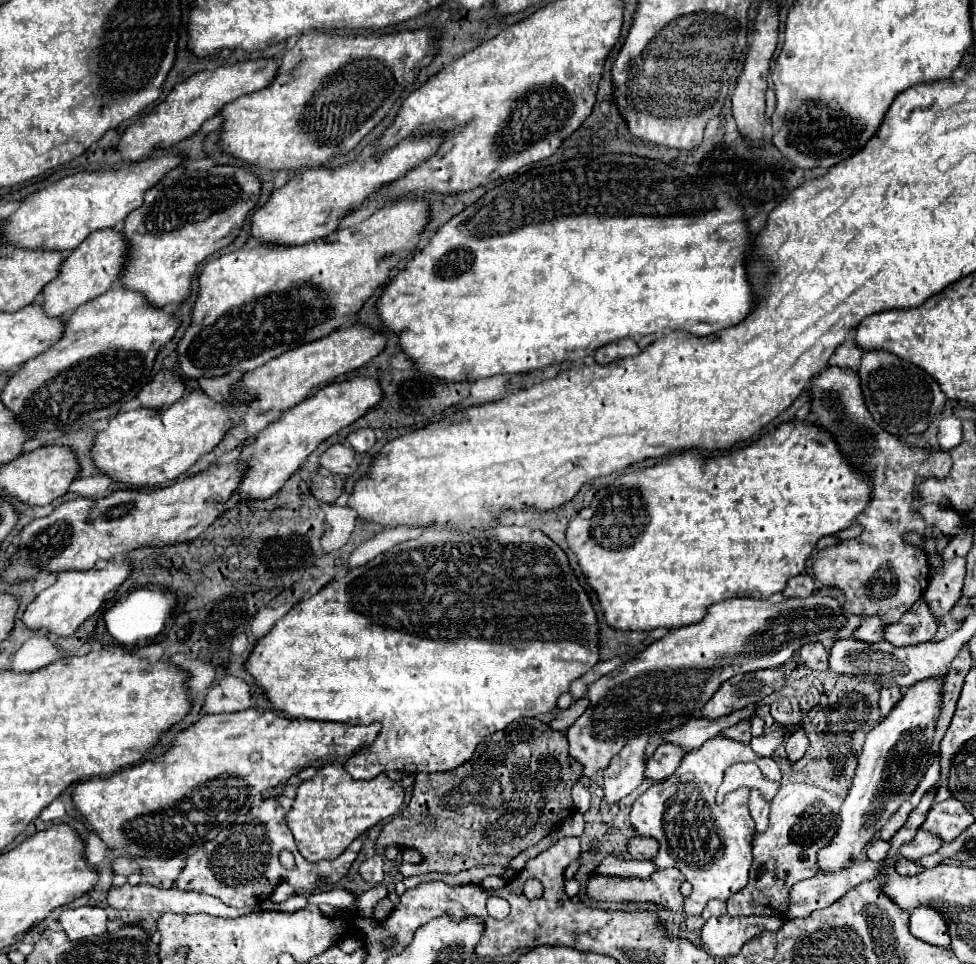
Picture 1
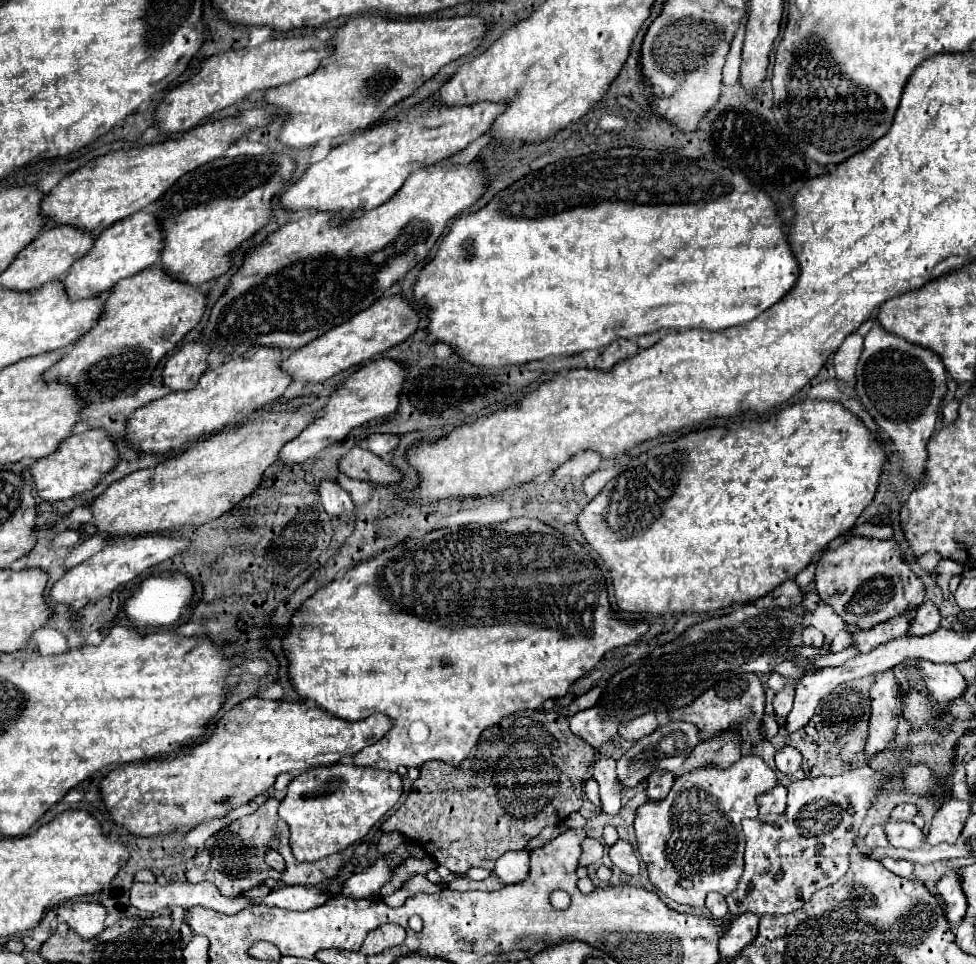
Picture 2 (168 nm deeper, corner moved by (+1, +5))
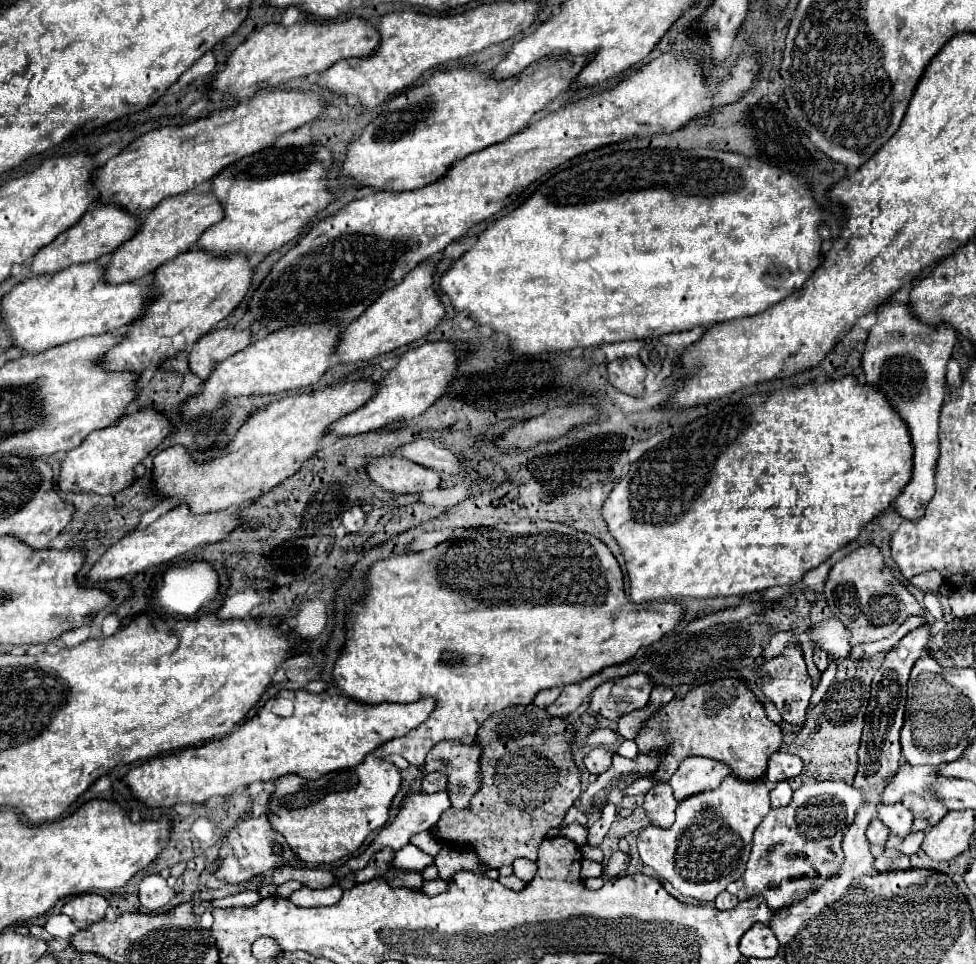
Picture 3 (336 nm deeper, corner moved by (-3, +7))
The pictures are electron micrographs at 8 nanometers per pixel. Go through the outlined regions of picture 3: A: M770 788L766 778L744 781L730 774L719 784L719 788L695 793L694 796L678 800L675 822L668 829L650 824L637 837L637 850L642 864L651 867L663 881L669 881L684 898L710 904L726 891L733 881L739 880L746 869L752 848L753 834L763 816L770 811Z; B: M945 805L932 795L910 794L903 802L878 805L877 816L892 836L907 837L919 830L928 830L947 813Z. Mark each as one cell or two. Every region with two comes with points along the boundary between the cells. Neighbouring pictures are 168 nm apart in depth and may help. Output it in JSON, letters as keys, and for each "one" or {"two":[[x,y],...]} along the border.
{"A":"one","B":{"two":[[903,802],[913,818],[914,830]]}}

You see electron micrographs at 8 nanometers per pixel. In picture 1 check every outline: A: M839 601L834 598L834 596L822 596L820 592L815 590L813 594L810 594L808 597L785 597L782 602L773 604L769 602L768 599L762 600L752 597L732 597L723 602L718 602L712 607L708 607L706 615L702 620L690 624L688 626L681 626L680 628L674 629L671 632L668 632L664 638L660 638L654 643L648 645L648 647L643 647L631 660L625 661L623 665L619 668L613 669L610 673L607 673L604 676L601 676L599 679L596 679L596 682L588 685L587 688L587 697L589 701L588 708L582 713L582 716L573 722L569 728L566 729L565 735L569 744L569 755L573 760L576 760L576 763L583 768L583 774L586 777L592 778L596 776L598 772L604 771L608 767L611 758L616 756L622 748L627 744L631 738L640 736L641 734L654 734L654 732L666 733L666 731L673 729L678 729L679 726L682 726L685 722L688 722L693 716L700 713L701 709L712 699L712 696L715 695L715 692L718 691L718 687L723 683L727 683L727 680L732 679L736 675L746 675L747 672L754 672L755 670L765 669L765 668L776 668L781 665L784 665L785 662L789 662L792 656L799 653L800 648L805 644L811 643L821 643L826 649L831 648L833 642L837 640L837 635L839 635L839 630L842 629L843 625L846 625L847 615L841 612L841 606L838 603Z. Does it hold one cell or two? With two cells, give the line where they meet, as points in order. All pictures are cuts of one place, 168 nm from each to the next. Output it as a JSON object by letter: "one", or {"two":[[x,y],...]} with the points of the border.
{"A":"one"}

